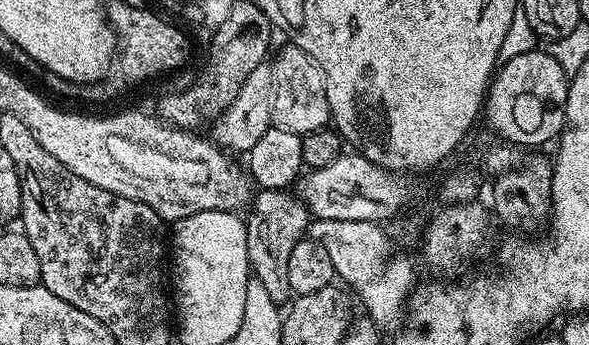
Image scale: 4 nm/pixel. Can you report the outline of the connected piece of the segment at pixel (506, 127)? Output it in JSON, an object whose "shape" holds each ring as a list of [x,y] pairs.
{"shape":[[[549,50],[522,51],[514,55],[510,60],[503,62],[495,70],[484,100],[484,119],[486,123],[499,135],[499,140],[519,148],[538,149],[541,143],[553,144],[562,134],[562,128],[566,125],[566,98],[570,88],[570,79],[566,71],[560,69],[556,59],[550,55]]]}

